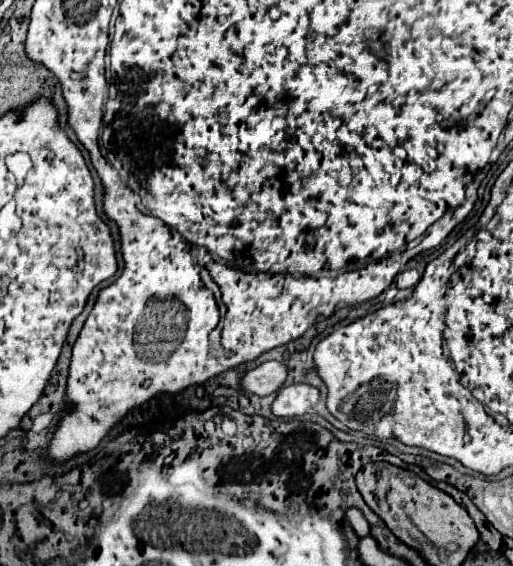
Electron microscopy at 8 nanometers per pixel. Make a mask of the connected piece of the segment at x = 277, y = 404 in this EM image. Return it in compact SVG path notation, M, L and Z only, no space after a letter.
M305 383L289 385L277 393L275 401L271 403L271 413L279 419L293 419L307 413L307 409L311 409L317 401L319 391L315 387Z

